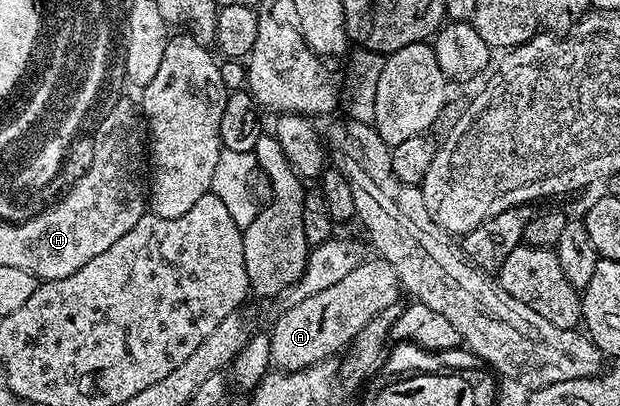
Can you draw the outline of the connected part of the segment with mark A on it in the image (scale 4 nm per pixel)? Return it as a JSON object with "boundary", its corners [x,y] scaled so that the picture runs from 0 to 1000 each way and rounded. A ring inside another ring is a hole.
{"boundary":[[[615,635],[585,638],[574,665],[566,665],[548,695],[516,714],[490,744],[477,744],[471,764],[447,771],[448,791],[432,818],[435,892],[444,909],[476,916],[503,901],[518,887],[544,879],[581,813],[619,764],[637,756],[644,744],[645,702],[639,665]],[[547,865],[547,867],[545,867]],[[545,867],[545,869],[544,869]]]}

